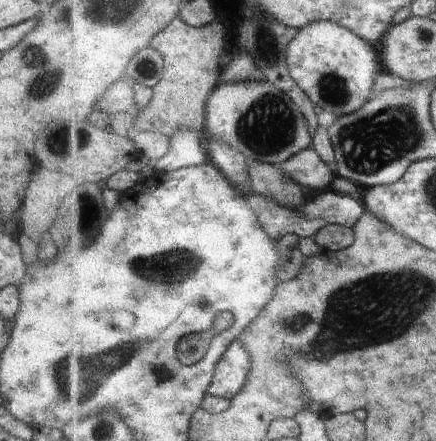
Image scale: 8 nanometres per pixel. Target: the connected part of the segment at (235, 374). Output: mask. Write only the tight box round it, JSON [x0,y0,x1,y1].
[211,340,252,397]

